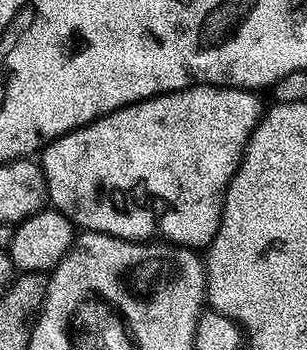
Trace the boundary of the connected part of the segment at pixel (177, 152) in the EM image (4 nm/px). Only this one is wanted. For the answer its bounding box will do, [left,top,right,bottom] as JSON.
[40,83,264,248]

